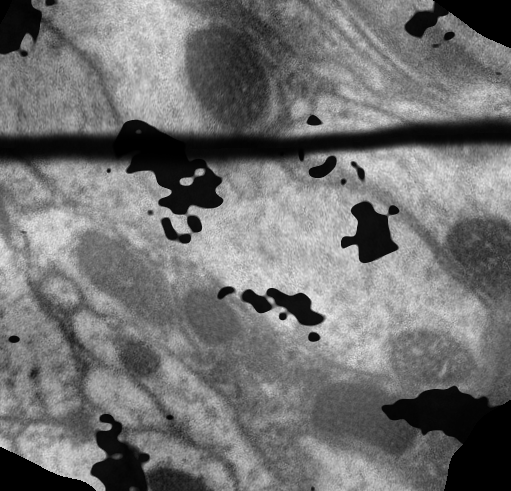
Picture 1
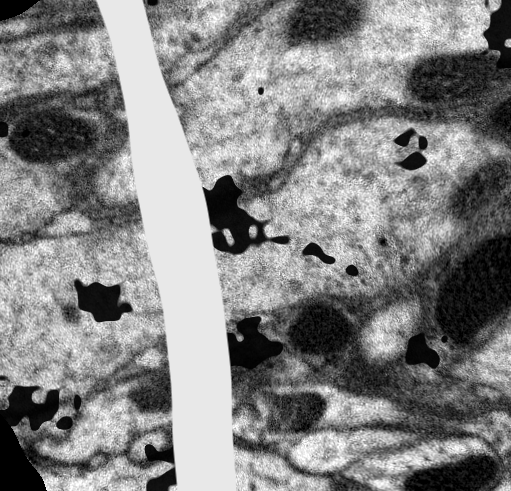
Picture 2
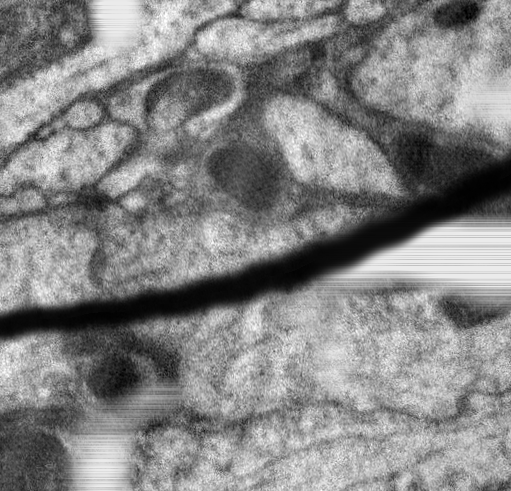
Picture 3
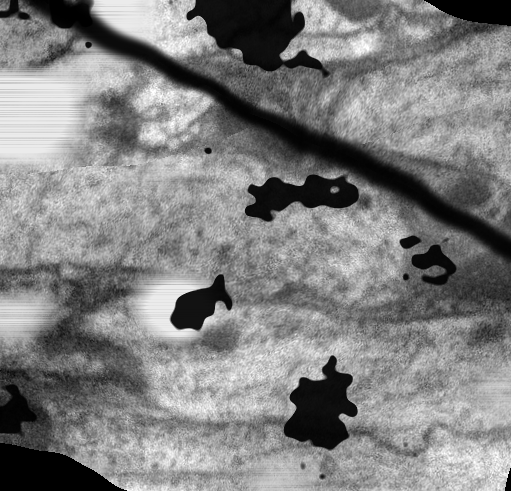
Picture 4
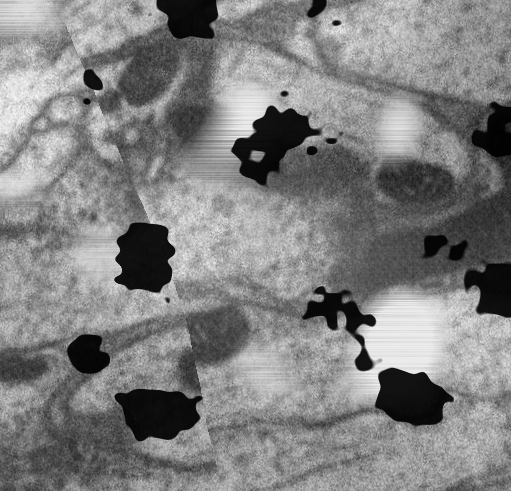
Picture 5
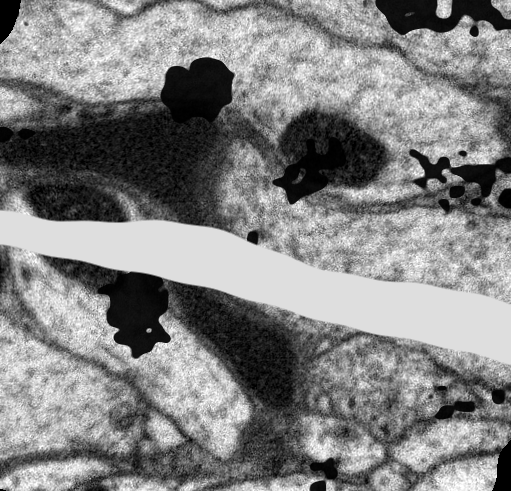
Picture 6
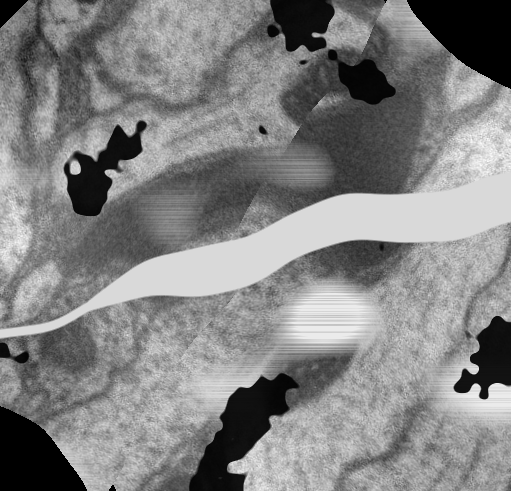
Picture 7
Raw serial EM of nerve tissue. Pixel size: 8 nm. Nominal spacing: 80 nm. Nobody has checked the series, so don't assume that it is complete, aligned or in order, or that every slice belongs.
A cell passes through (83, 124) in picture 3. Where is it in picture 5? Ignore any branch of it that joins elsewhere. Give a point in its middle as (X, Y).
(68, 109)

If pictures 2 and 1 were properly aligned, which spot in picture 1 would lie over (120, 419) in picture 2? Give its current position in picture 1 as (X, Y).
(62, 242)

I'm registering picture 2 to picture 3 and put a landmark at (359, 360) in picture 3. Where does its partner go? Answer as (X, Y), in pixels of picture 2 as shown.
(314, 48)

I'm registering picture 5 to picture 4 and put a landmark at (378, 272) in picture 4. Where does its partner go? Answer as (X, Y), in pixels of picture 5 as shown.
(349, 261)

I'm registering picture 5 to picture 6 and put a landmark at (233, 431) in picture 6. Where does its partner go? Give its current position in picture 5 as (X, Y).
(205, 61)

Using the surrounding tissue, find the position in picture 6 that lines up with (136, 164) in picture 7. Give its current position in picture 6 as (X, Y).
(221, 390)

